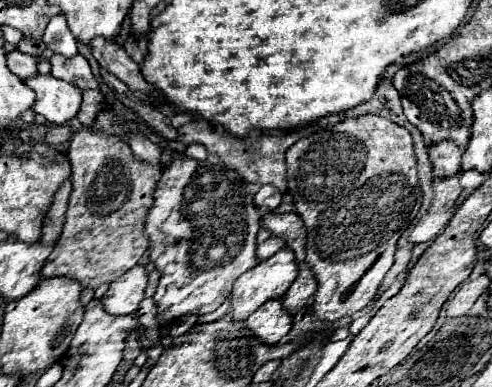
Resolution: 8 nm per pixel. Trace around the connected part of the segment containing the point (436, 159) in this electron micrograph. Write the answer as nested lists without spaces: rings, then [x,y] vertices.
[[[449,140],[439,142],[439,144],[435,144],[435,146],[429,148],[431,164],[443,176],[455,176],[459,172],[461,156],[463,156],[463,148],[457,148],[457,144],[449,142]]]

